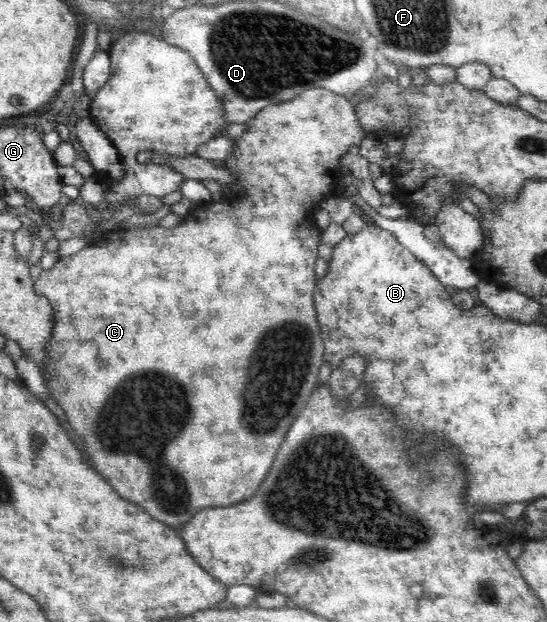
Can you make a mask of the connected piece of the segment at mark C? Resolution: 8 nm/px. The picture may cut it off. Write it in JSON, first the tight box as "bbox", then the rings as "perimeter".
{"bbox":[34,87,366,528],"perimeter":[[[313,87],[299,93],[291,101],[265,107],[255,119],[251,119],[246,132],[235,139],[237,149],[224,159],[225,168],[240,181],[239,201],[215,201],[209,207],[207,219],[199,221],[197,225],[195,221],[182,221],[177,229],[171,230],[155,222],[139,221],[134,230],[120,227],[103,233],[94,243],[69,256],[60,257],[51,269],[42,271],[34,283],[37,295],[44,295],[54,309],[55,325],[45,347],[47,361],[41,372],[50,397],[65,411],[77,437],[87,445],[90,461],[95,461],[99,473],[107,475],[105,479],[109,479],[113,489],[117,489],[123,499],[136,504],[153,519],[170,527],[180,528],[201,509],[229,507],[245,501],[245,497],[251,497],[269,473],[277,449],[283,444],[293,420],[305,409],[317,389],[320,367],[324,362],[324,347],[313,293],[316,286],[315,260],[319,256],[317,247],[321,241],[321,232],[316,231],[317,225],[311,215],[319,209],[319,205],[314,205],[311,211],[305,209],[304,205],[308,201],[319,204],[323,198],[331,195],[335,189],[333,175],[341,171],[341,155],[347,153],[352,145],[359,147],[366,136],[355,114],[355,106],[349,102],[349,97],[345,97],[325,88]]]}

